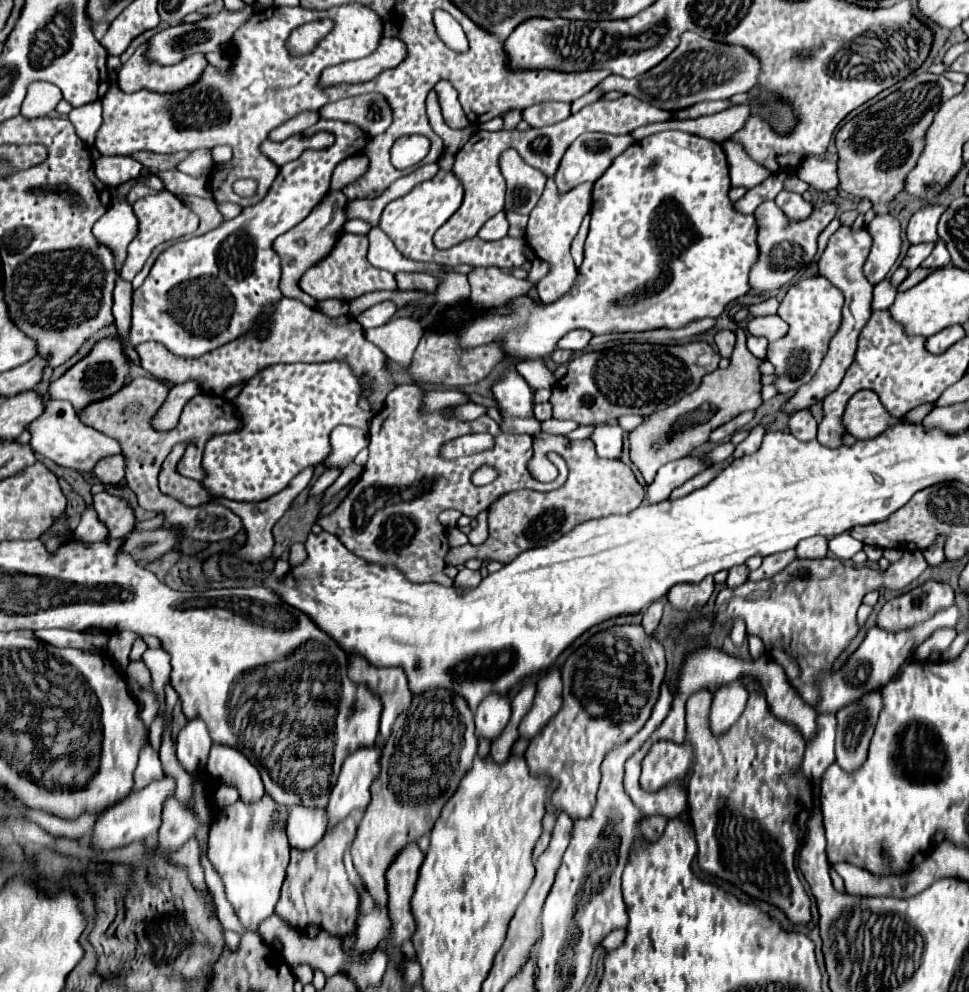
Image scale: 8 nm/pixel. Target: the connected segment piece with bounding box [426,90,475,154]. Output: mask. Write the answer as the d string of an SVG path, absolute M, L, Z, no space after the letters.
M432 90L426 98L426 106L428 106L428 120L430 120L430 126L432 130L444 140L444 148L446 152L450 154L456 154L460 150L462 144L466 144L470 140L470 136L475 132L475 128L472 124L460 130L453 130L448 128L442 120L442 114L440 114L440 106L438 106L438 100L436 100L436 92Z

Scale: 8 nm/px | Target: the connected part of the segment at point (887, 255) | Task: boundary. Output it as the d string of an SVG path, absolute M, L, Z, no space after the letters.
M890 214L875 216L868 225L873 244L864 264L864 274L872 284L878 284L886 278L892 264L900 254L900 224Z

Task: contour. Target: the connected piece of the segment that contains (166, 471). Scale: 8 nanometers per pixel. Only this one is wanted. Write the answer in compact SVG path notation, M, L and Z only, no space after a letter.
M178 444L168 454L166 462L162 464L162 472L160 472L160 490L187 506L196 507L208 502L212 496L206 494L200 482L178 474L176 464L182 458L184 450L186 450L186 444Z

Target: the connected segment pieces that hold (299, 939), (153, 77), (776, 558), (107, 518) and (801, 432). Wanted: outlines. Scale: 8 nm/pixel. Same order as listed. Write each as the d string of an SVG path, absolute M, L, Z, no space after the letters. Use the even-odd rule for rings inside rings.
M272 914L266 922L262 922L262 926L258 928L262 940L266 944L272 944L274 950L280 950L282 946L282 956L288 960L290 966L300 966L300 964L310 964L312 968L320 968L326 976L332 976L336 972L340 972L344 968L344 964L350 960L350 956L344 954L342 949L341 938L332 934L326 934L326 930L320 930L320 934L316 938L310 938L306 930L292 930L290 926L286 926L284 922L280 922L280 918L276 914ZM274 936L280 936L280 938L274 938ZM274 938L274 942L272 942ZM282 940L282 942L280 942Z
M138 48L134 56L124 64L124 70L118 74L118 86L124 92L150 90L158 94L182 92L188 86L194 86L204 68L208 66L204 54L192 54L174 66L158 66L144 60L144 48Z
M794 550L782 552L782 554L774 554L774 556L766 556L762 566L756 572L750 572L750 580L760 580L760 578L770 578L778 572L782 572L792 560L796 558Z
M100 492L100 494L93 495L93 505L98 507L100 520L106 522L110 530L110 538L126 536L134 528L136 514L126 498Z
M800 410L790 416L790 432L798 440L814 440L816 438L816 420L808 410Z

